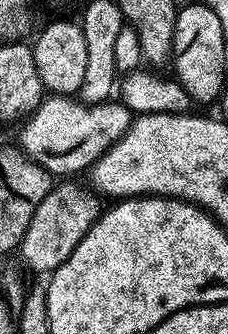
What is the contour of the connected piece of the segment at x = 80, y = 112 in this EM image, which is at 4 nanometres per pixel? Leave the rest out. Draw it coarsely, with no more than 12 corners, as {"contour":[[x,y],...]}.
{"contour":[[51,94],[17,146],[55,177],[85,172],[130,127],[121,101]]}

